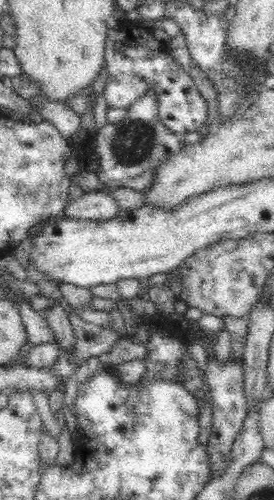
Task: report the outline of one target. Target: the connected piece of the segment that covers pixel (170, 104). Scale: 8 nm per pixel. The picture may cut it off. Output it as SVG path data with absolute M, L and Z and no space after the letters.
M126 19L118 28L108 30L104 51L109 78L105 87L107 105L126 109L145 91L156 85L158 115L163 123L177 135L198 131L207 119L207 103L197 90L191 75L177 66L169 56L168 44L147 32L138 21Z

